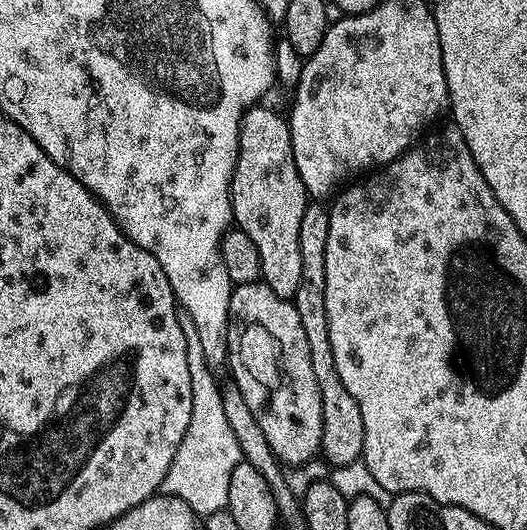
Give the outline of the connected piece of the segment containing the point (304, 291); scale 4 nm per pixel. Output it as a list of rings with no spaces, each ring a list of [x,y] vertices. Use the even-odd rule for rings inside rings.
[[[315,200],[305,208],[305,216],[301,216],[301,284],[297,284],[297,292],[293,299],[297,308],[297,316],[301,316],[301,328],[305,328],[305,340],[309,340],[309,360],[313,360],[313,376],[317,376],[317,384],[321,392],[321,444],[322,457],[331,461],[332,467],[344,466],[360,461],[365,444],[365,424],[361,424],[361,408],[353,396],[349,396],[349,388],[341,384],[341,376],[337,376],[337,364],[333,360],[333,344],[329,344],[329,324],[325,316],[325,240],[329,240],[330,209],[322,201]]]

